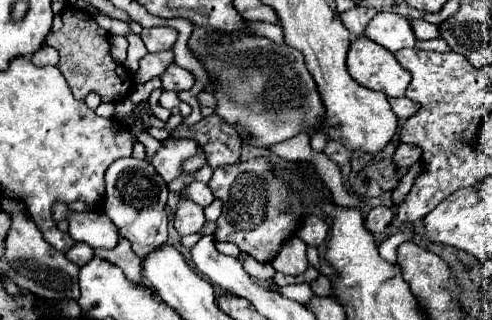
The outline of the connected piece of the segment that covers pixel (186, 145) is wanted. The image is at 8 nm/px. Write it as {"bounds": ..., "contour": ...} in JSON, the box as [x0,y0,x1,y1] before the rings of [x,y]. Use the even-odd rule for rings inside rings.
{"bounds":[151,140,199,182],"contour":[[[165,140],[151,164],[163,176],[165,182],[171,182],[183,172],[183,162],[195,156],[197,150],[199,146],[193,140]]]}

